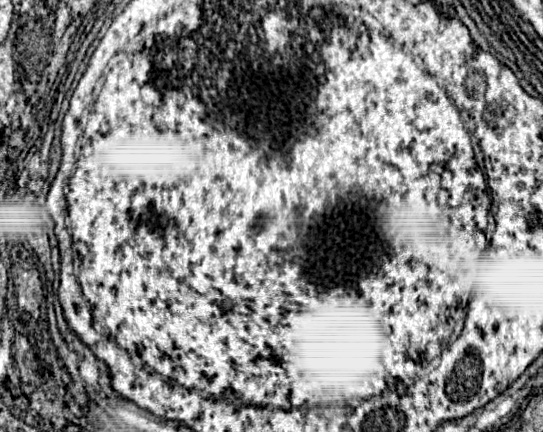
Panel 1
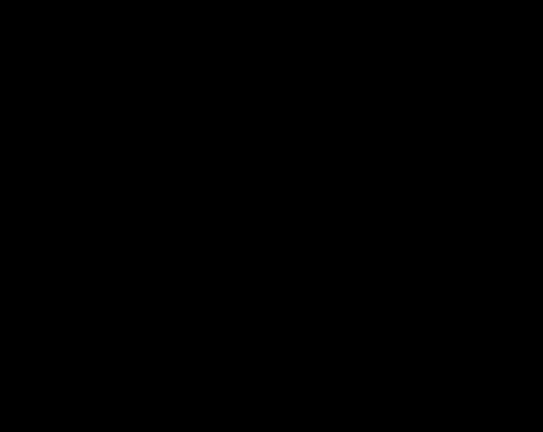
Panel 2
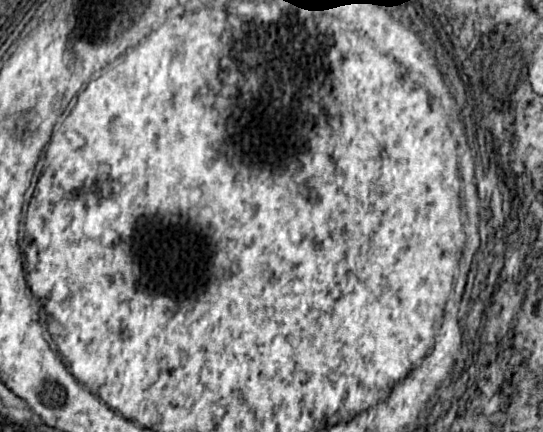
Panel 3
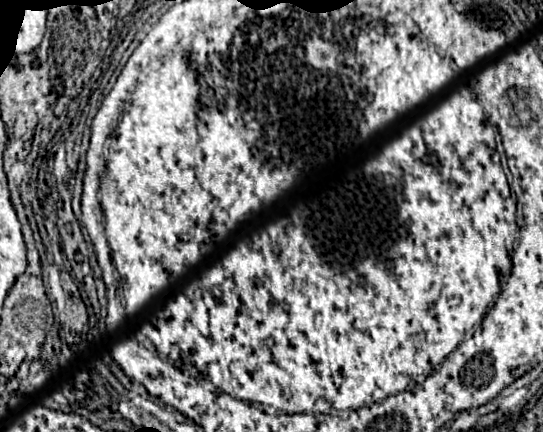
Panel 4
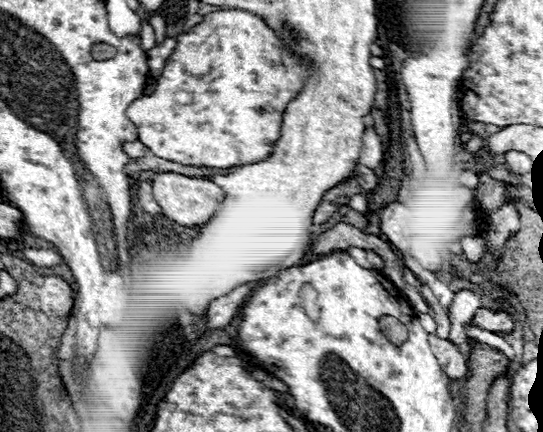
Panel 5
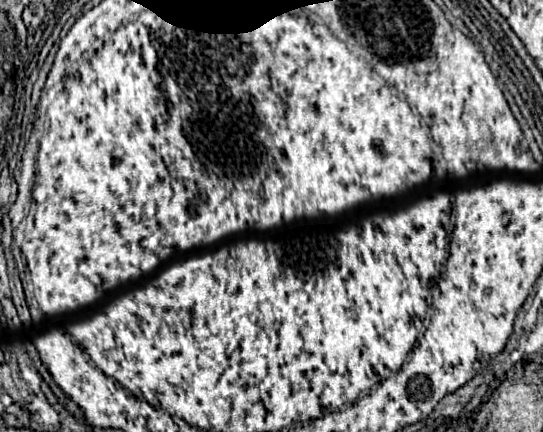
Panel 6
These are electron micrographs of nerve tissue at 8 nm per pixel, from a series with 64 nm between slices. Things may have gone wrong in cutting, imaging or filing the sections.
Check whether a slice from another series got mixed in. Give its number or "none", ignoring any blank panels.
5

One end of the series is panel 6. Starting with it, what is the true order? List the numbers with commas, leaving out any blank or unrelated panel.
6, 3, 4, 1

